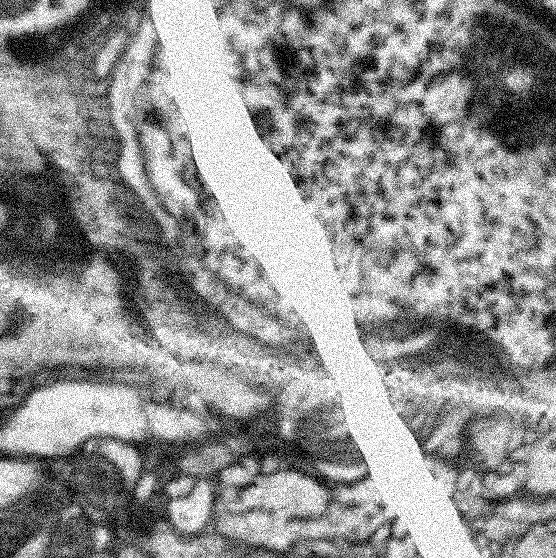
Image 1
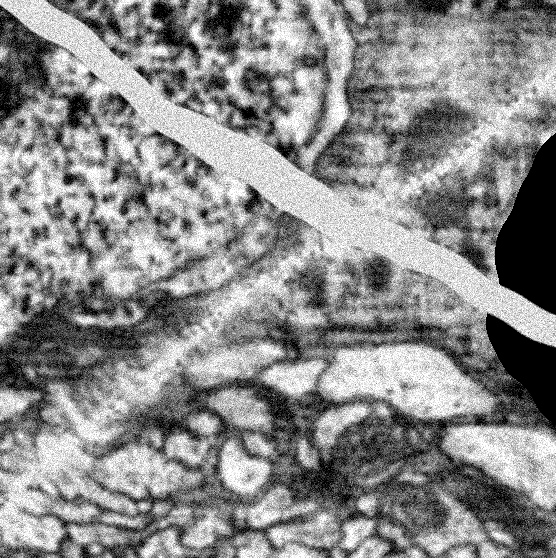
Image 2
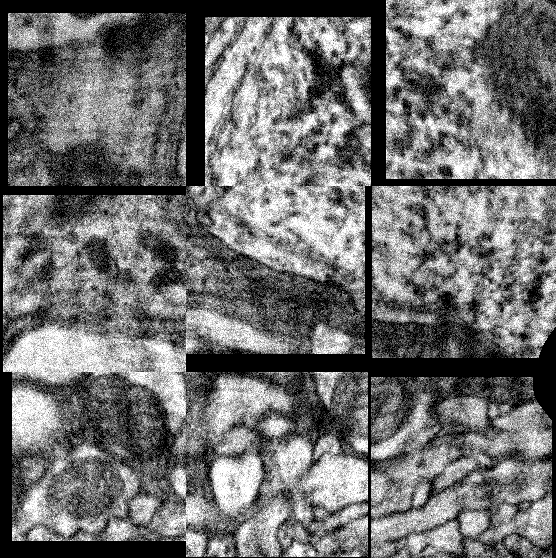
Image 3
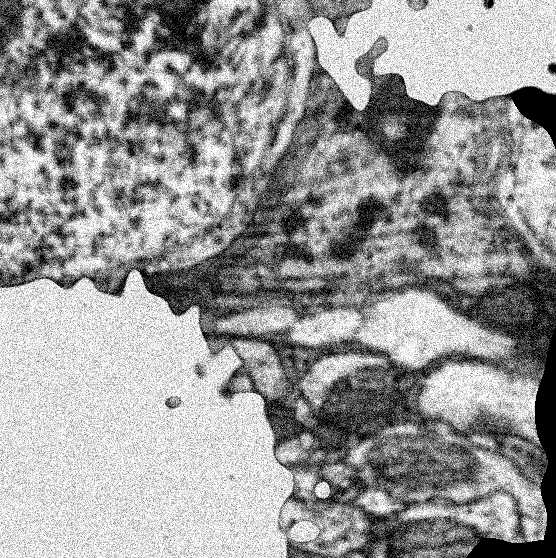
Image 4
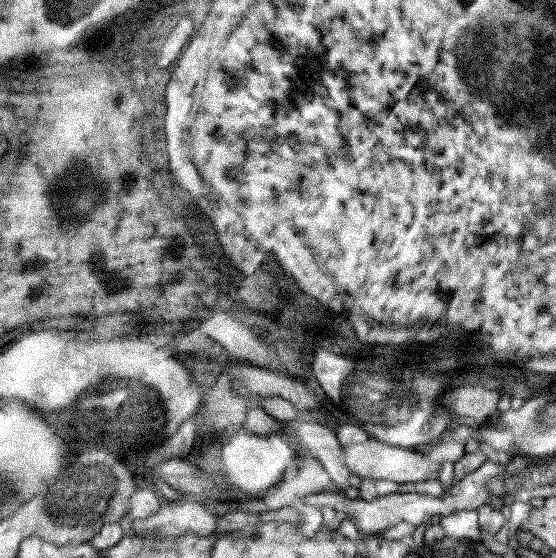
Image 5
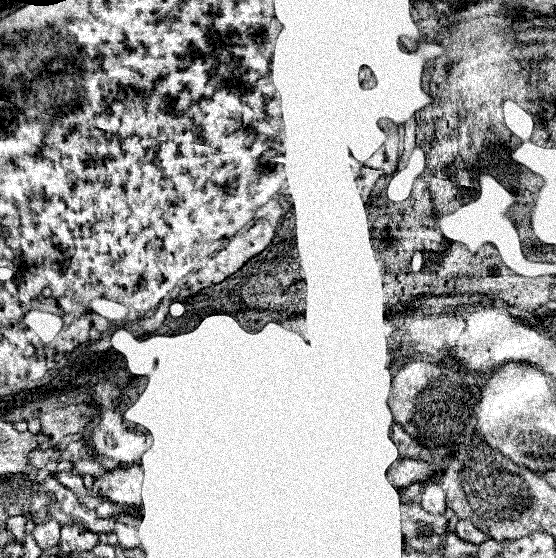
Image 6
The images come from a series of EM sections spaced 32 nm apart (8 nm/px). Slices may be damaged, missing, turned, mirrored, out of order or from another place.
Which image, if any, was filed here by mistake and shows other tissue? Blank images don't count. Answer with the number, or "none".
none

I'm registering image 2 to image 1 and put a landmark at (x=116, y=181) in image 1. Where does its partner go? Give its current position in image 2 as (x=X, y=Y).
(x=352, y=127)

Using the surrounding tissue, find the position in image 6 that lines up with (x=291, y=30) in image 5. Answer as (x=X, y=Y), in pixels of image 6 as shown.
(x=245, y=19)

